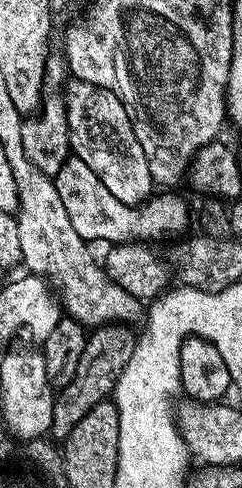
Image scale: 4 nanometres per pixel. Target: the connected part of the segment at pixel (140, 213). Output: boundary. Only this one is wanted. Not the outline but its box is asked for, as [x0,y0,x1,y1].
[55,157,191,245]

